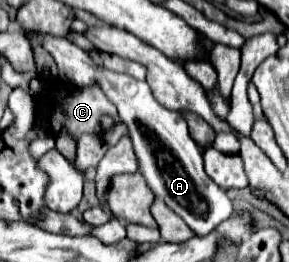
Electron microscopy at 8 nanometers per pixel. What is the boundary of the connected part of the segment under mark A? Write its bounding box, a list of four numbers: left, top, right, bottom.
[29,32,233,236]

